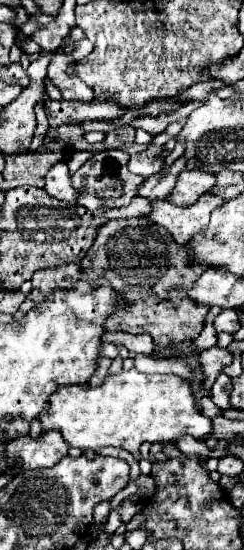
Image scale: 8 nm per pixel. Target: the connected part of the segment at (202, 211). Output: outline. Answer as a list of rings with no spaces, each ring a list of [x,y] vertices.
[[[206,192],[192,206],[174,206],[168,200],[154,200],[148,220],[164,226],[178,244],[186,244],[196,232],[204,230],[210,222],[212,208],[224,204],[218,196]]]

